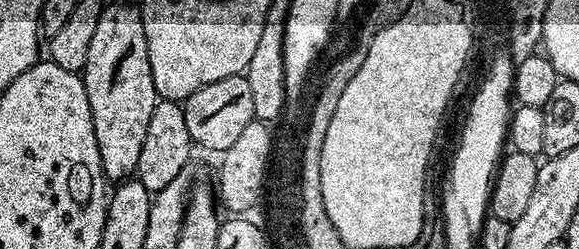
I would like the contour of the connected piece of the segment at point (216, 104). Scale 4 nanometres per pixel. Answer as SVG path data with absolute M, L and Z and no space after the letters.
M244 74L227 76L223 80L215 80L203 88L199 88L190 98L184 99L185 119L190 143L194 147L202 146L205 150L223 152L235 144L243 128L255 119L255 103L251 97L251 84Z

